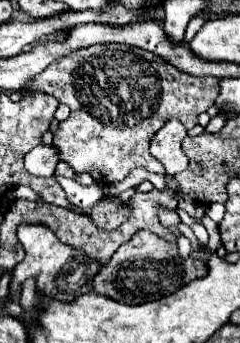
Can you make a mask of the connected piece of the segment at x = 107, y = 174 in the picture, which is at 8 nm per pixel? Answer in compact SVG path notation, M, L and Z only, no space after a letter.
M96 44L72 52L70 56L64 56L62 60L50 64L50 68L30 80L28 88L22 90L22 94L30 90L42 90L46 94L52 94L54 98L58 98L58 102L70 108L70 118L66 118L54 132L54 146L58 148L60 158L68 162L74 172L88 172L98 184L112 184L124 180L128 172L138 166L164 174L164 166L148 152L152 136L170 118L178 118L186 128L194 128L198 124L198 114L206 112L214 104L220 86L218 78L196 78L184 74L152 52L130 48L124 44Z

